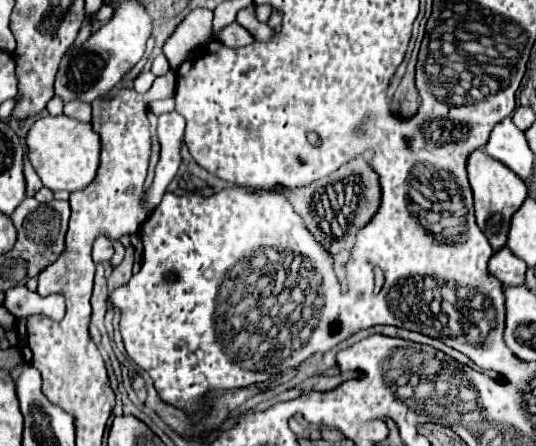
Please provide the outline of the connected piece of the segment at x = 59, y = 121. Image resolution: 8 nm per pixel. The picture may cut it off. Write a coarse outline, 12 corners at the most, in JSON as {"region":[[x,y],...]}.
{"region":[[42,116],[26,136],[42,184],[86,188],[100,164],[88,122]]}

